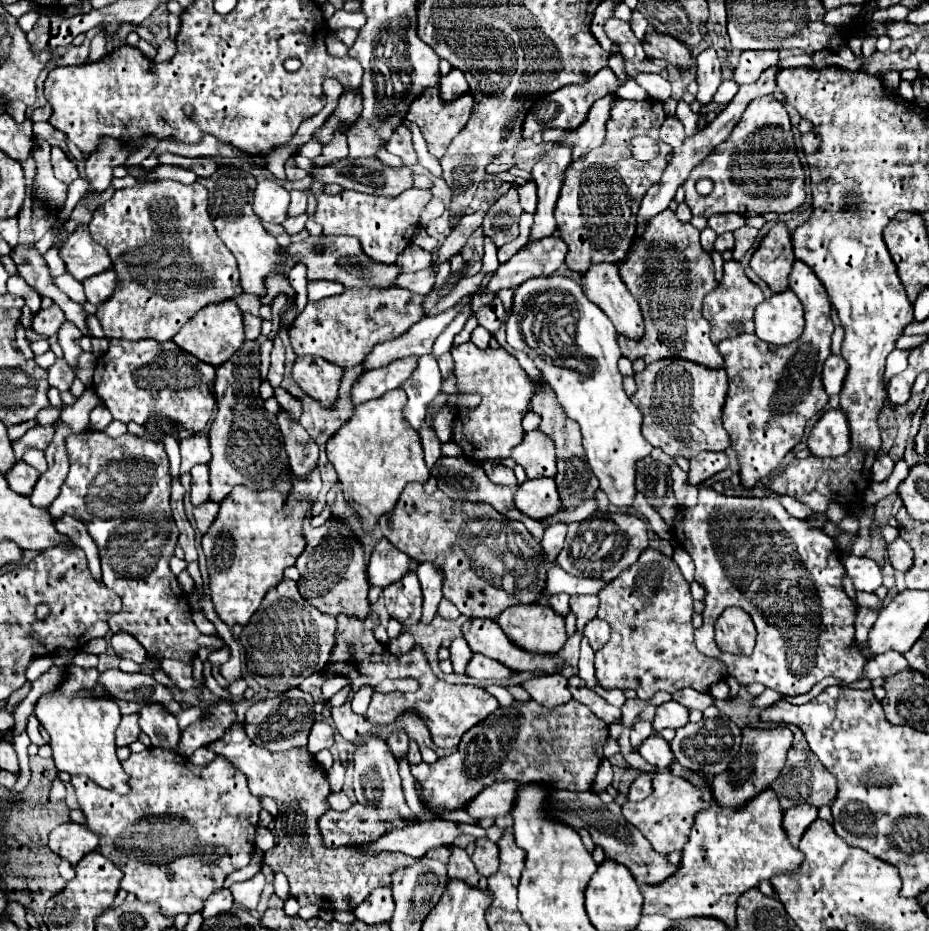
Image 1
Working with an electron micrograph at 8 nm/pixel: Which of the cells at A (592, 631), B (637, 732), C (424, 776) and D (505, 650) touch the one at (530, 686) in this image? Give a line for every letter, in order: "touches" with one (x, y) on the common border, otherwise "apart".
A: apart
B: apart
C: touches (549, 708)
D: touches (553, 673)

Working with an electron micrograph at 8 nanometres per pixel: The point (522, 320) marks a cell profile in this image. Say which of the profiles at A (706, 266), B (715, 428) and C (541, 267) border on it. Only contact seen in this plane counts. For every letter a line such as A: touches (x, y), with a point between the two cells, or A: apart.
A: touches (619, 345)
B: touches (641, 422)
C: touches (533, 277)

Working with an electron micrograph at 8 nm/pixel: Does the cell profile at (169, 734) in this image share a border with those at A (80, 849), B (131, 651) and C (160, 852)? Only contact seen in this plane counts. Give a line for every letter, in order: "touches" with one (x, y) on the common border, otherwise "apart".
A: apart
B: apart
C: touches (164, 747)

